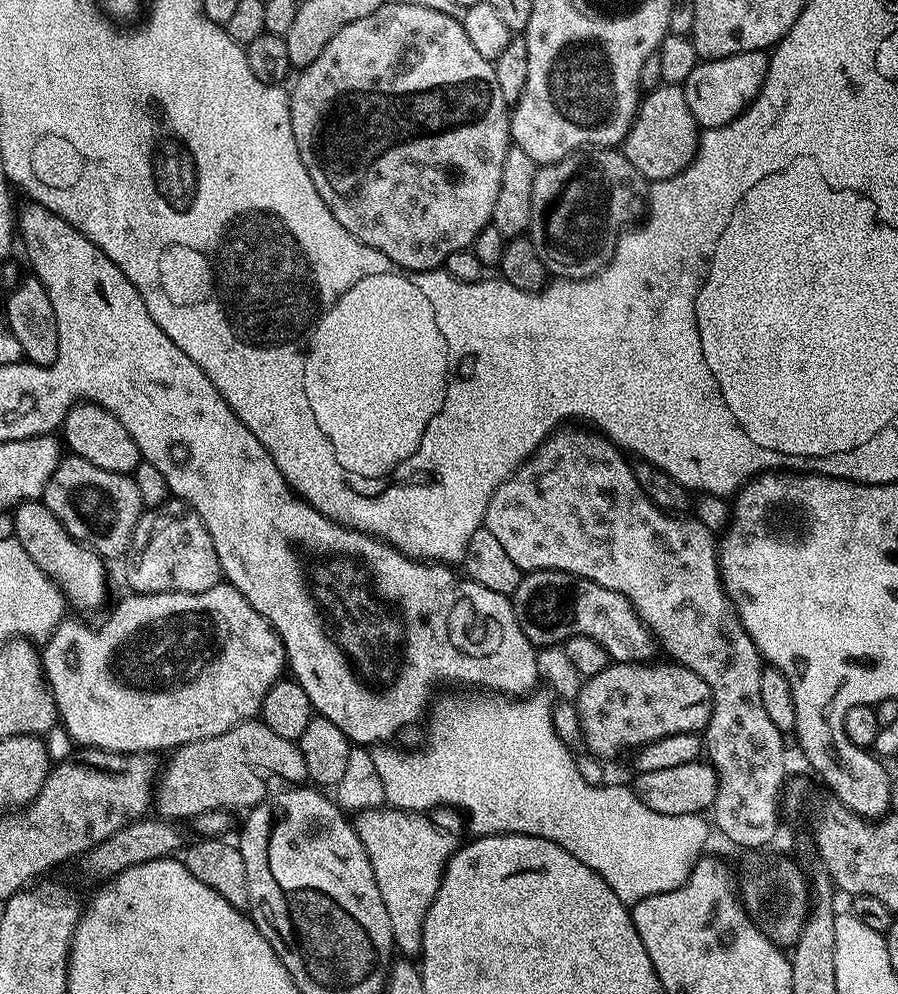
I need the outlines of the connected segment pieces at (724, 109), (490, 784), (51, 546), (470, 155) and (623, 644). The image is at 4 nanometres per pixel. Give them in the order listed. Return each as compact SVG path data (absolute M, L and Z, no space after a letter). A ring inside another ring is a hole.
M761 50L697 63L690 78L686 78L686 82L682 85L686 106L690 106L690 114L694 114L697 125L701 129L721 128L732 120L737 120L741 112L756 99L756 95L762 90L768 73L769 59L769 53Z
M487 699L480 700L477 704L448 704L432 720L432 741L429 742L425 752L403 752L400 748L384 748L388 746L376 746L371 749L374 766L378 766L378 774L382 778L384 799L391 807L418 813L423 813L428 810L424 808L432 808L435 804L457 804L472 815L472 828L476 836L509 836L521 834L520 828L536 828L536 832L540 832L538 838L544 838L544 832L548 832L548 828L560 828L558 846L562 846L566 854L574 854L578 862L590 866L590 870L597 872L606 882L606 886L610 886L610 890L618 894L620 901L629 906L636 904L639 900L650 898L654 894L681 888L692 875L692 869L695 868L697 862L702 859L703 852L700 851L708 840L708 824L703 820L704 816L700 814L671 816L656 813L644 805L629 787L595 788L594 785L587 784L583 774L580 773L579 766L572 761L569 747L564 743L561 748L556 748L558 740L552 740L552 736L548 736L548 722L549 720L544 720L544 712L532 712L532 716L528 716L528 708L492 708Z
M42 502L21 504L14 512L15 540L22 550L34 558L38 567L48 575L49 580L60 589L61 595L69 605L80 612L91 608L100 608L104 604L104 595L108 592L108 576L104 573L105 561L99 552L89 545L75 540L58 519Z
M385 2L378 10L374 10L374 14L366 14L366 18L358 18L358 22L350 22L346 26L342 26L330 38L330 42L326 42L326 46L317 57L307 64L305 68L299 69L297 76L300 77L296 81L294 81L295 79L291 81L291 84L293 84L288 92L288 105L290 106L290 126L294 130L294 142L298 142L298 154L302 158L302 162L306 166L306 170L310 174L310 178L322 198L322 202L326 202L326 206L330 206L330 214L334 214L334 218L338 218L338 222L342 222L342 226L346 226L346 230L350 230L350 234L354 234L354 238L358 238L366 246L386 254L386 258L390 258L390 262L394 262L399 268L409 272L431 272L439 269L446 262L446 258L450 258L450 254L463 252L475 245L478 234L482 229L492 224L492 211L495 208L495 200L498 198L502 182L503 162L506 161L506 154L510 147L510 104L509 101L502 98L502 90L498 87L495 63L482 58L482 54L478 54L478 50L474 50L474 45L470 43L470 38L466 38L466 30L463 23L453 13L432 10L415 2L409 2L409 4Z
M537 570L521 575L510 599L520 630L529 643L543 650L551 644L560 646L570 638L585 636L594 638L613 661L621 664L647 661L654 644L628 600L614 590L598 586L593 580L585 581L585 592L574 594L577 580L574 574L555 570Z

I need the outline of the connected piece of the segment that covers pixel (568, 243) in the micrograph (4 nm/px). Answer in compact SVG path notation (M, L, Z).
M611 148L577 150L562 158L556 165L560 172L560 180L556 180L556 192L548 192L548 200L540 200L540 204L548 204L548 208L540 208L534 213L535 219L544 223L544 232L548 235L546 260L553 277L589 280L611 262L616 253L616 243L620 241L626 229L635 225L645 215L650 184L625 158L623 151Z

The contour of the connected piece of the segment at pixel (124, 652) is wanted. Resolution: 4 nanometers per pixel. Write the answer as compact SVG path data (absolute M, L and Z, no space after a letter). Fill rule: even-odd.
M227 582L215 584L210 590L201 592L163 592L153 596L130 594L129 597L113 612L112 617L104 626L94 632L82 624L74 624L71 619L65 619L47 637L45 648L42 648L42 667L46 683L56 700L56 710L59 719L64 720L64 728L80 744L89 744L92 748L105 748L108 752L150 752L154 748L169 748L175 750L182 744L192 744L196 740L214 738L235 724L253 719L259 713L262 702L268 691L275 687L277 681L285 675L286 657L284 644L276 629L268 623L268 619L246 598L236 587Z

